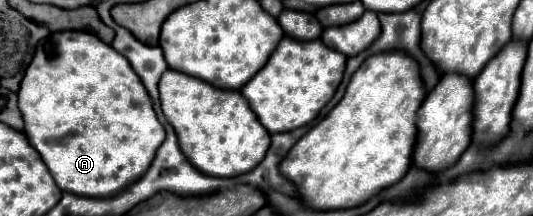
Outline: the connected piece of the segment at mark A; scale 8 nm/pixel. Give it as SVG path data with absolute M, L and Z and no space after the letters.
M58 31L48 35L46 39L42 39L38 43L38 49L32 57L32 63L26 69L26 75L20 83L20 91L18 91L18 109L24 117L24 133L28 135L30 143L34 145L34 149L42 155L42 161L48 165L56 185L66 191L66 193L74 193L74 195L82 195L82 197L94 197L94 199L106 199L106 197L114 197L118 193L122 193L126 187L130 187L132 183L136 183L150 167L150 163L154 161L154 155L158 151L158 147L162 145L162 141L166 139L164 127L162 123L156 119L156 113L152 109L152 101L148 91L144 89L142 81L138 79L138 75L134 73L134 69L130 67L130 63L126 63L126 59L122 55L118 55L118 51L114 51L110 45L102 43L96 35L92 33L84 33L84 31Z

